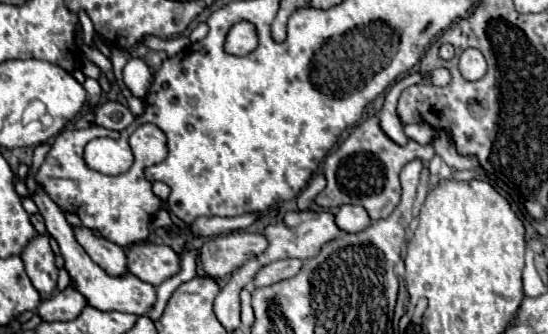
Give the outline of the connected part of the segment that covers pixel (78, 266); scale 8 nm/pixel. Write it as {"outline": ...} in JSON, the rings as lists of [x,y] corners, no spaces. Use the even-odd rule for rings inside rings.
{"outline":[[[37,187],[37,195],[33,197],[33,201],[37,203],[39,213],[45,219],[47,233],[59,243],[61,255],[65,259],[65,269],[71,277],[71,287],[75,287],[79,293],[83,293],[83,297],[87,299],[87,303],[91,307],[95,307],[99,311],[125,311],[125,313],[133,313],[133,315],[145,315],[153,307],[155,297],[157,297],[153,285],[137,279],[131,273],[125,273],[125,275],[119,275],[119,277],[113,277],[113,275],[105,273],[99,265],[95,265],[95,261],[91,261],[91,257],[75,241],[73,227],[65,221],[63,211],[59,209],[59,205],[55,201],[51,201],[51,197],[41,187]]]}

